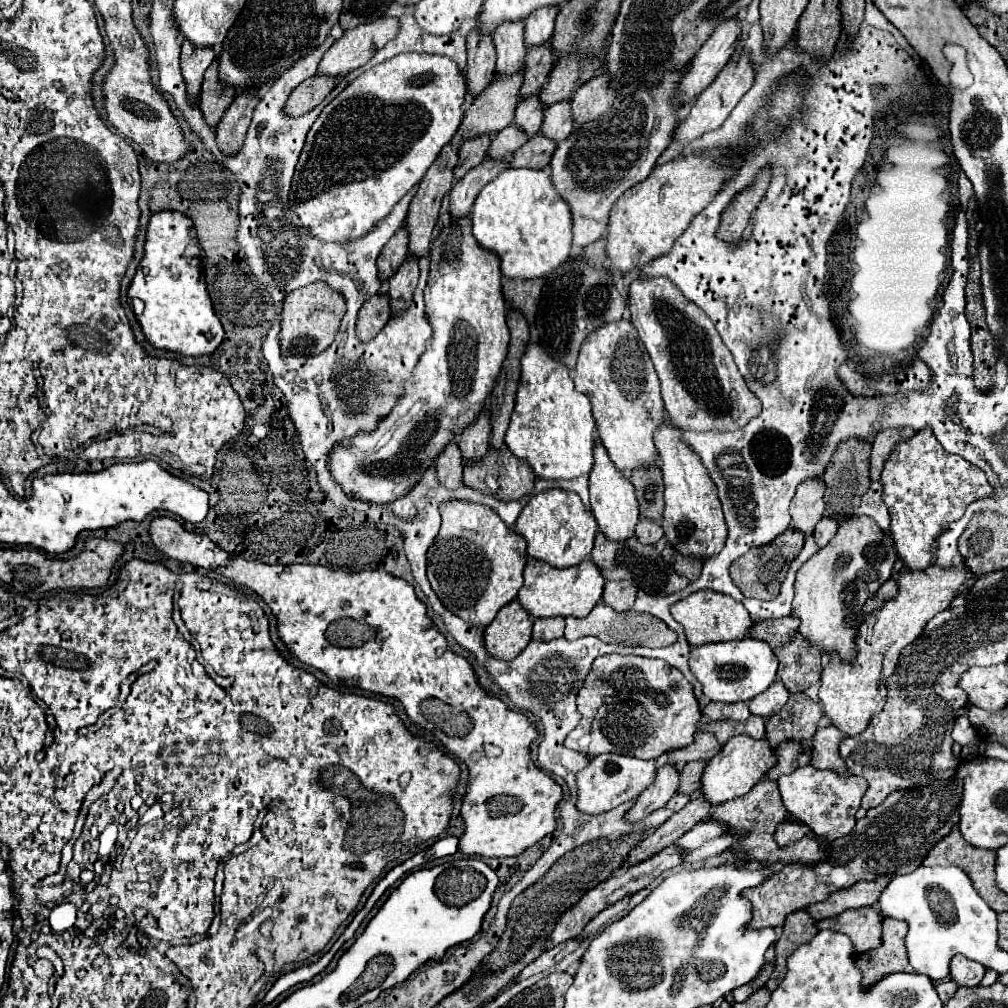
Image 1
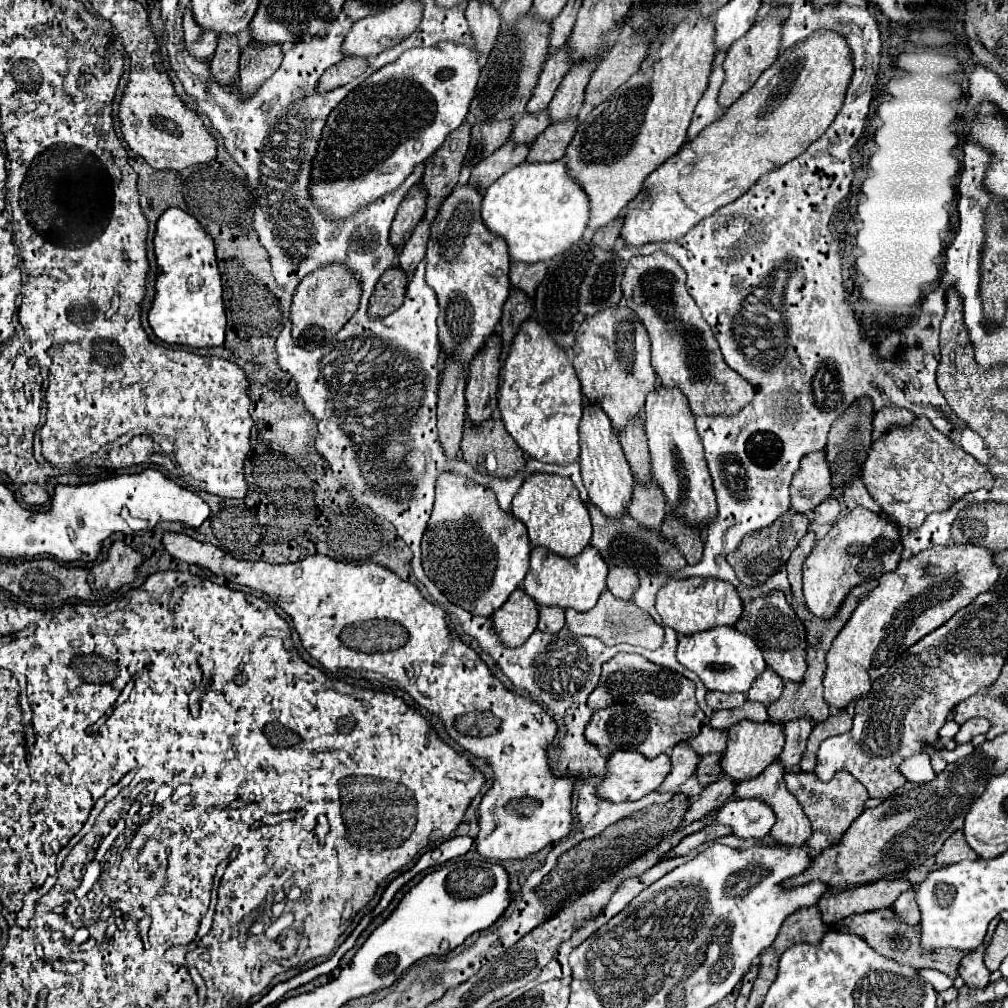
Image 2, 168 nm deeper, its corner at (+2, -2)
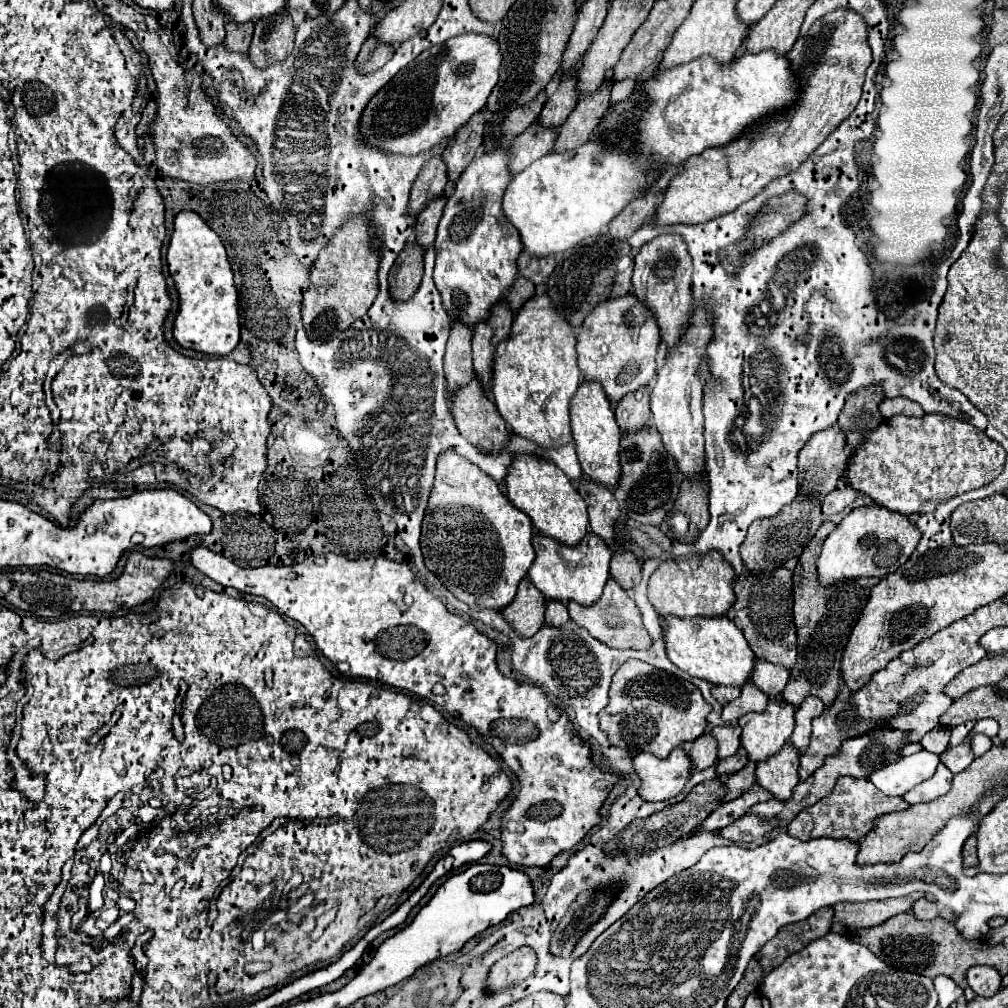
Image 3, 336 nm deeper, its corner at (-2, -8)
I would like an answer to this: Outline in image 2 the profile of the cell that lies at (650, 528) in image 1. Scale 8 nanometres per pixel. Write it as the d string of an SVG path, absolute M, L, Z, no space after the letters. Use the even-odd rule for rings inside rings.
M634 483L634 497L628 507L628 513L644 529L658 531L666 517L666 503L660 487L656 483L650 483L650 485Z

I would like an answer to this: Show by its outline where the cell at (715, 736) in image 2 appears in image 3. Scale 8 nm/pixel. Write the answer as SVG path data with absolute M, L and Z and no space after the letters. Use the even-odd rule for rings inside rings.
M724 725L712 729L714 737L718 739L718 759L730 757L740 747L740 727L738 725Z

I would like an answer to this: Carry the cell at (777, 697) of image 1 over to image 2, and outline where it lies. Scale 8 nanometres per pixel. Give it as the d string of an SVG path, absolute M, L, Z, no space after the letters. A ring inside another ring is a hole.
M766 669L756 681L754 681L754 685L750 687L750 691L748 691L748 701L752 701L752 703L762 703L762 705L772 705L778 697L780 697L780 693L782 693L782 689L784 689L784 681L772 671L772 669Z

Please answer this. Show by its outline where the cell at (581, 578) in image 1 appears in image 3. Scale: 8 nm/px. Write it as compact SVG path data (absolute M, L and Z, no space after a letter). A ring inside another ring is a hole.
M588 531L586 537L582 539L582 543L568 547L552 537L534 533L532 545L534 545L536 557L528 571L528 577L536 585L536 589L542 591L542 595L546 599L556 599L556 601L564 601L564 603L574 599L582 605L592 605L602 595L602 589L610 577L612 551L598 535Z

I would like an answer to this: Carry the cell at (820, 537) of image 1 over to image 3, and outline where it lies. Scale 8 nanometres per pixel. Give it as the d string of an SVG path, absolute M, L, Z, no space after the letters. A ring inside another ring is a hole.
M852 487L836 489L836 491L832 491L830 495L824 497L824 501L822 501L822 511L824 511L824 515L840 513L844 507L852 505L856 497L858 497L858 491L854 491Z

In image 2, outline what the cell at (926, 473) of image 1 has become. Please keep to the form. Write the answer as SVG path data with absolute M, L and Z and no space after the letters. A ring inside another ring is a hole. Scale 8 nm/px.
M918 417L910 427L892 427L872 445L864 463L868 493L904 533L918 529L930 513L948 511L966 493L992 489L992 483L988 469L936 431L926 417Z

